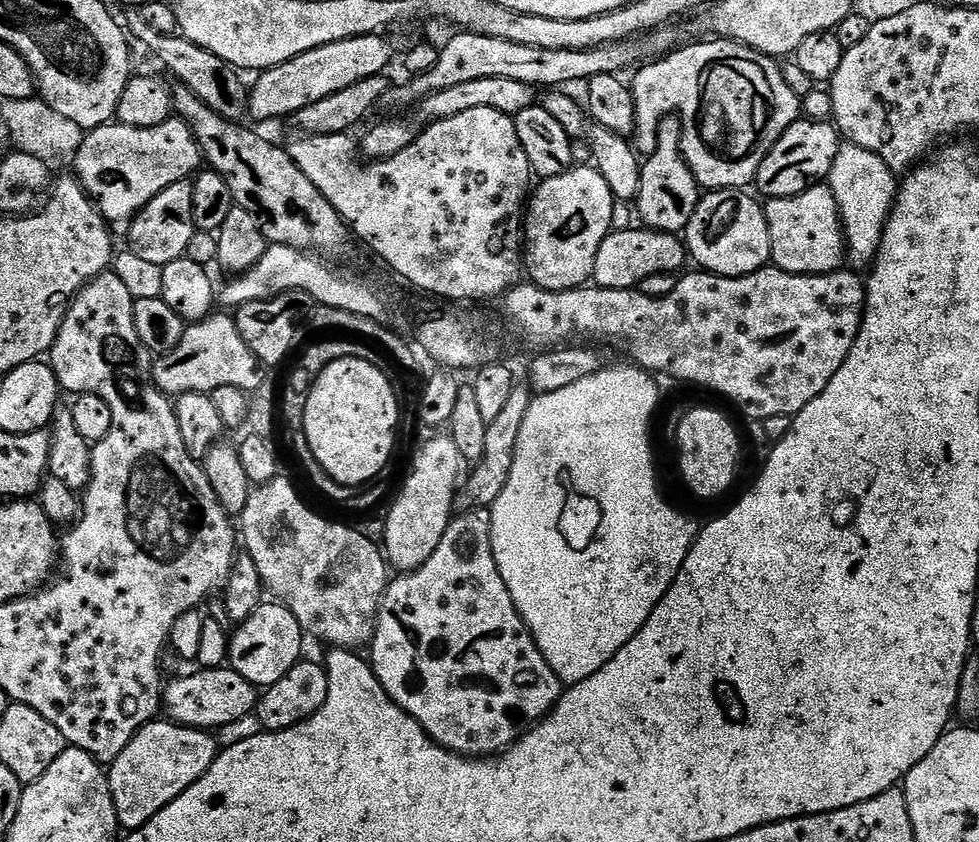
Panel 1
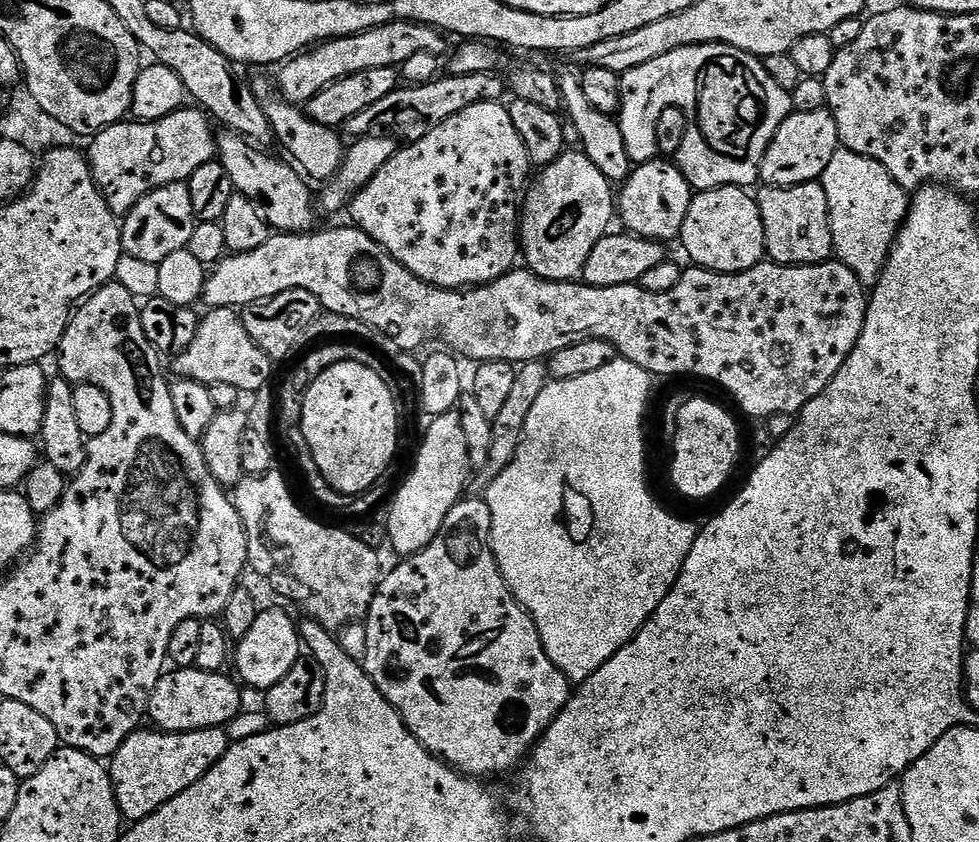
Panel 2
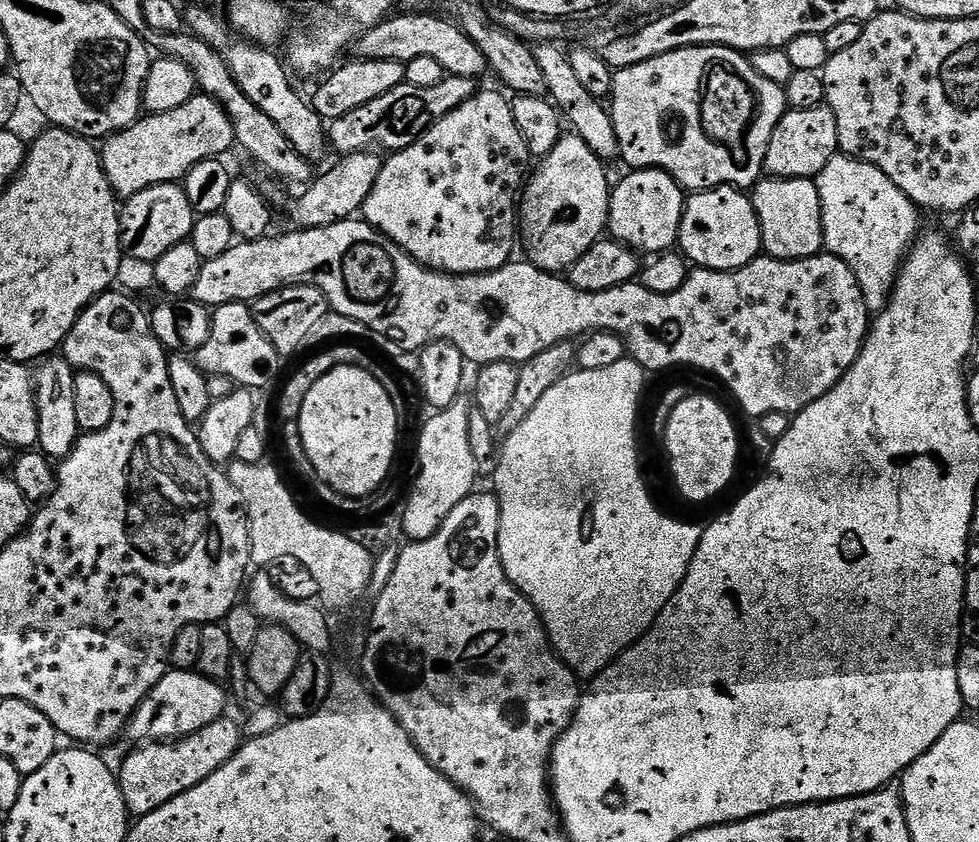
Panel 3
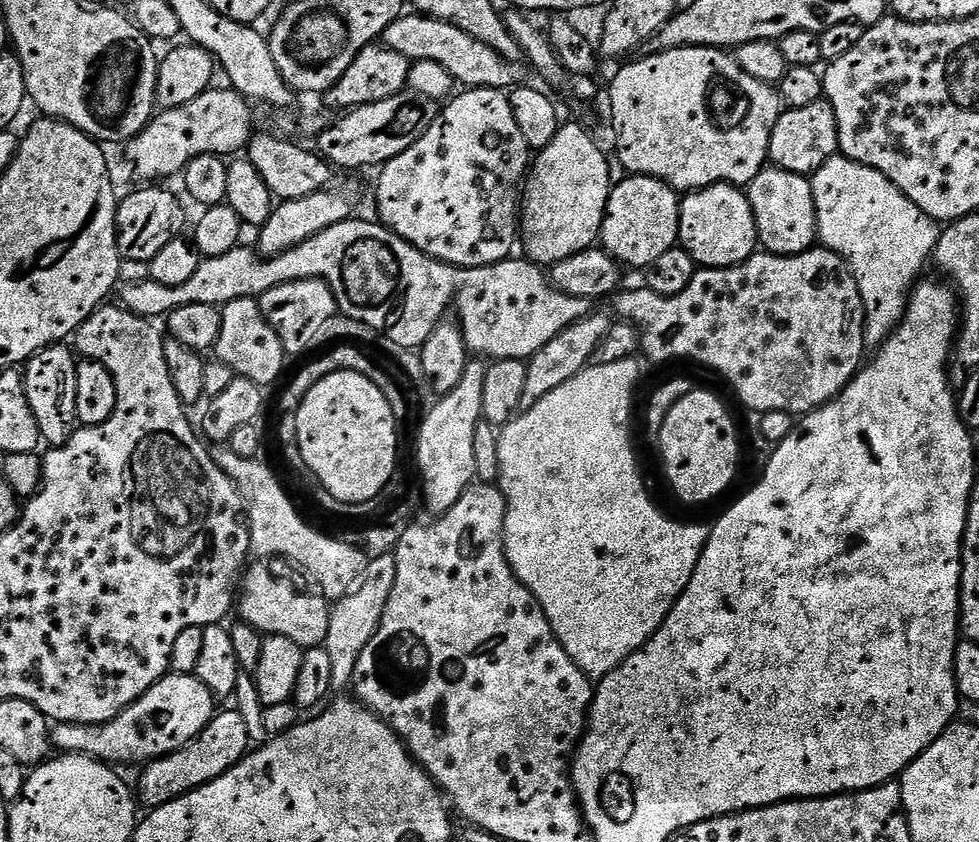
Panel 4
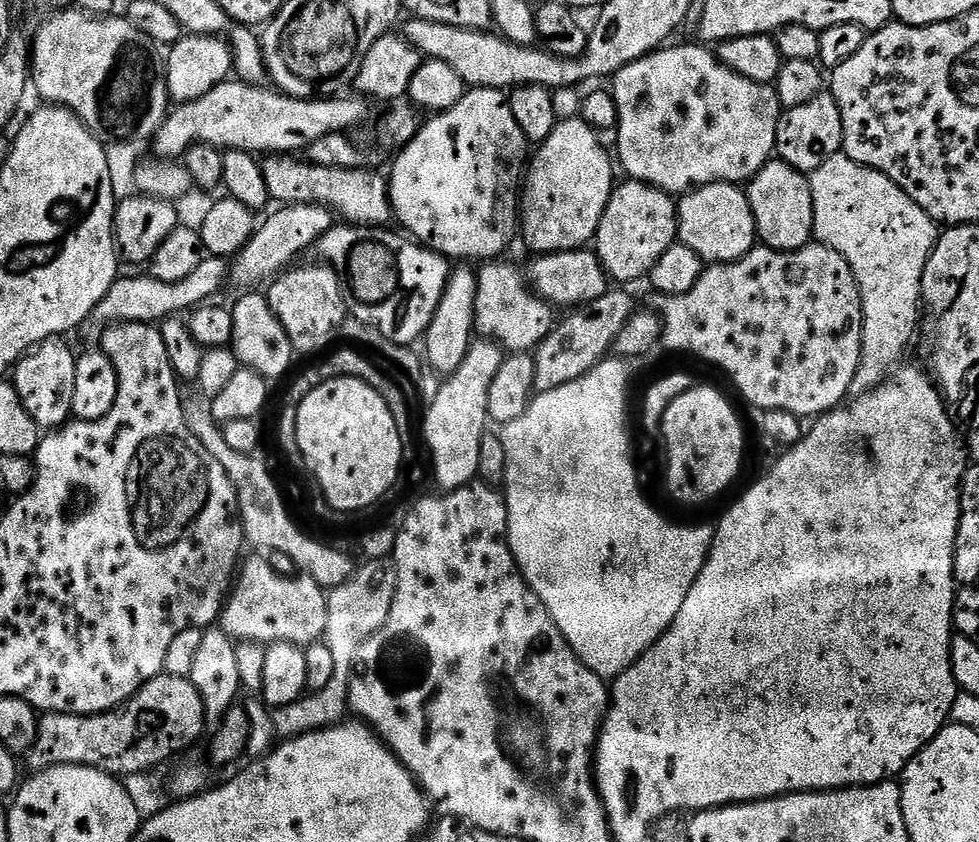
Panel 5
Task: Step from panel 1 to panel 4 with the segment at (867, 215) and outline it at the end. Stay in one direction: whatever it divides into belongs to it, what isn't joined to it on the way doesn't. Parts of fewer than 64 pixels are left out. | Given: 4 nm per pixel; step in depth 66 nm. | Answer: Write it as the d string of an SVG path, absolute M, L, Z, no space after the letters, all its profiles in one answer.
M843 154L831 156L814 173L811 173L812 193L816 207L816 235L819 243L829 252L840 256L844 265L852 271L854 282L858 282L858 294L864 307L864 343L875 350L888 341L889 336L904 320L908 310L908 298L921 279L924 263L933 259L936 244L940 240L941 225L931 220L886 174L865 164L854 162Z

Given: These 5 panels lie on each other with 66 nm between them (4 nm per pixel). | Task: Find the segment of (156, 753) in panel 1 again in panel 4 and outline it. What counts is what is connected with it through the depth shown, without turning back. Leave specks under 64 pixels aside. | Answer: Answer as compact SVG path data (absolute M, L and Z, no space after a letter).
M234 710L217 711L212 721L202 730L202 734L195 736L191 742L180 748L170 756L162 756L158 760L149 760L143 765L140 776L140 792L138 788L138 800L145 809L160 808L166 802L177 800L187 792L200 788L203 784L209 784L214 778L226 774L235 766L241 758L248 755L250 741L246 722L242 722L242 714Z

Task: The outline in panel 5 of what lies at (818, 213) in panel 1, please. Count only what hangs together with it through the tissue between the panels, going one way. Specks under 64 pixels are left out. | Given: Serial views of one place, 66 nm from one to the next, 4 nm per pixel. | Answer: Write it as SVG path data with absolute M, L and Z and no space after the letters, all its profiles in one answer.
M773 158L762 166L762 170L758 170L756 176L747 181L746 191L754 214L756 235L763 247L773 248L779 252L793 252L810 243L814 236L812 231L814 226L814 198L812 197L809 177L805 173L794 170L794 166L790 166L785 160Z

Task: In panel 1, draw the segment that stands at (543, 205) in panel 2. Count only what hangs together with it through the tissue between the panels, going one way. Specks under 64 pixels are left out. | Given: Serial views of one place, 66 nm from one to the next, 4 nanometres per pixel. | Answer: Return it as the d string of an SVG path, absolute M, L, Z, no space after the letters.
M573 166L562 174L541 179L527 201L526 219L522 225L522 264L527 279L540 288L561 292L585 287L592 280L598 246L602 246L608 233L613 231L612 215L616 212L618 201L599 170L595 166L587 167Z

